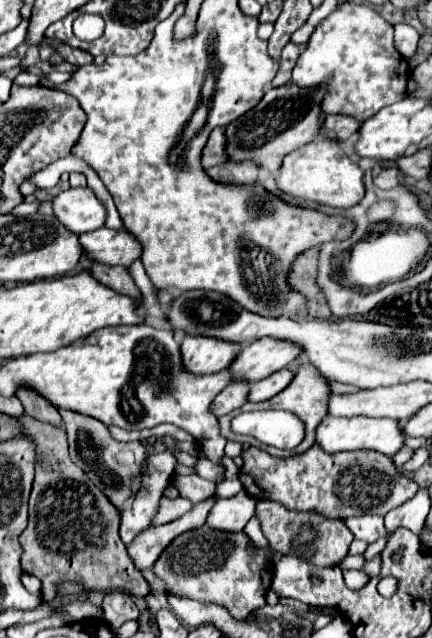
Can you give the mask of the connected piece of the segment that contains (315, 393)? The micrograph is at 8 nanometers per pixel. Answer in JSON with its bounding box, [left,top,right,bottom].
[241,362,331,456]

